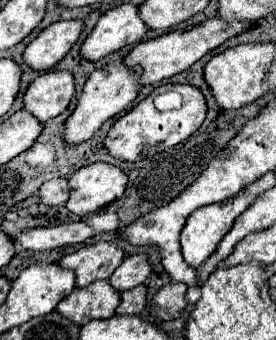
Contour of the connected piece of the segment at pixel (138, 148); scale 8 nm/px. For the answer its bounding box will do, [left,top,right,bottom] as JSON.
[104,84,206,162]

